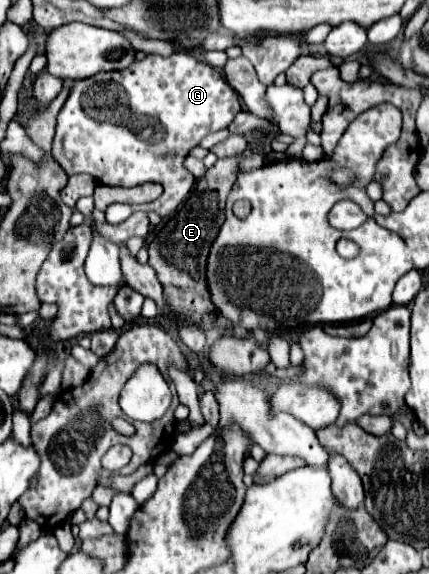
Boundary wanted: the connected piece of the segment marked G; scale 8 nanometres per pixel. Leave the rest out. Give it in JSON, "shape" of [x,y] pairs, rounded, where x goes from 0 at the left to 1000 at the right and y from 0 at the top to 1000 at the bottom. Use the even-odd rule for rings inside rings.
{"shape":[[[431,89],[394,99],[343,96],[296,120],[175,141],[133,200],[124,274],[156,305],[203,301],[240,322],[315,326],[343,315],[380,322],[380,340],[357,354],[254,357],[245,368],[254,389],[282,389],[315,368],[361,368],[387,380],[455,322],[455,308],[427,287],[431,274],[478,235],[529,225],[557,193],[557,166],[510,124],[455,96]]]}

